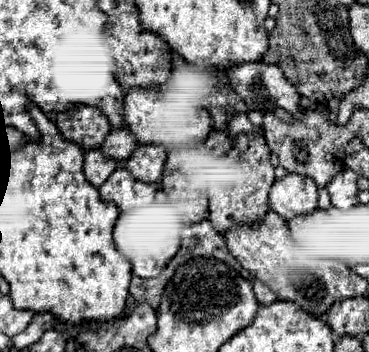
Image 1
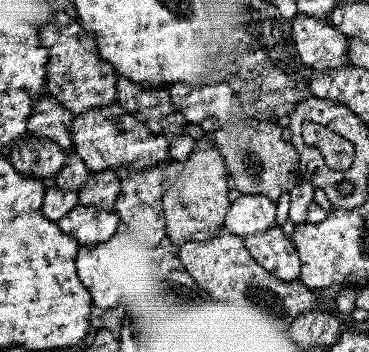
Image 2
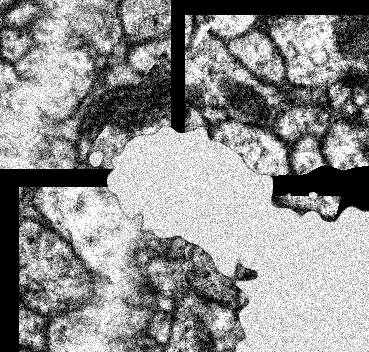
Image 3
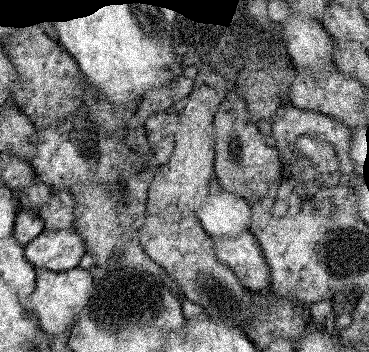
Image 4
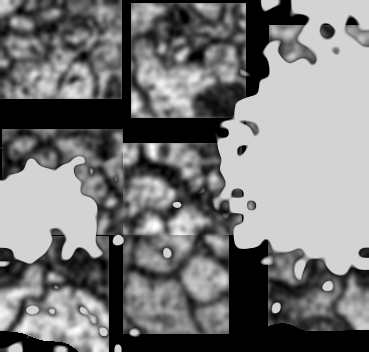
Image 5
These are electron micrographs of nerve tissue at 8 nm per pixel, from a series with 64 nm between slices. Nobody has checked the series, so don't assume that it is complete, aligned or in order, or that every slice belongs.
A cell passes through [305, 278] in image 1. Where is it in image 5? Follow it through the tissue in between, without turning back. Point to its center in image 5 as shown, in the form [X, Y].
[159, 305]

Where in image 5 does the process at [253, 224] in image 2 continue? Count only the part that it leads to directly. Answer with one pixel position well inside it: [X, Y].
[204, 279]

